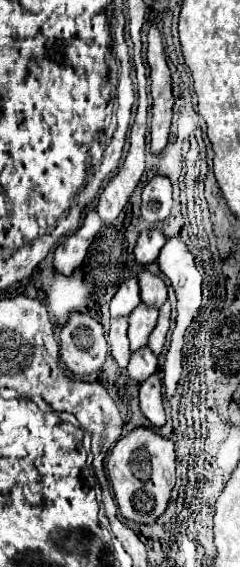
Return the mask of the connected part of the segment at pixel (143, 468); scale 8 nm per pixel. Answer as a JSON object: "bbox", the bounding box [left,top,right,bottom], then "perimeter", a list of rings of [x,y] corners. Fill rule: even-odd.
{"bbox":[107,428,177,526],"perimeter":[[[147,428],[133,430],[131,434],[123,436],[111,450],[107,458],[107,478],[111,482],[121,516],[135,524],[153,526],[167,510],[171,490],[177,480],[173,442],[161,438],[159,434]]]}

